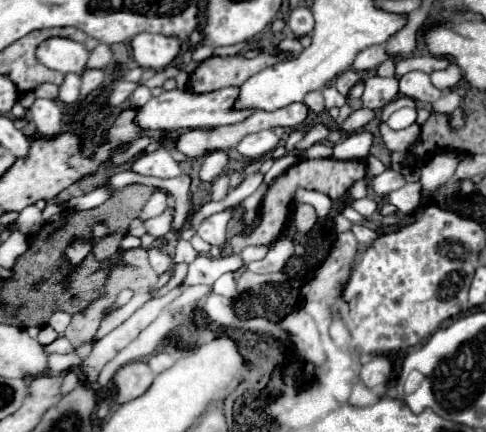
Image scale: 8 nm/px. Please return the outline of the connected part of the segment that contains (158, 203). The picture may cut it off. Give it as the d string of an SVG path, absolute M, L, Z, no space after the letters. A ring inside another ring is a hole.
M155 190L155 194L151 196L151 200L145 204L145 212L147 210L151 210L151 218L155 218L155 216L159 216L159 214L163 214L165 212L165 208L167 208L167 196L165 196L165 192L161 192L161 190Z

